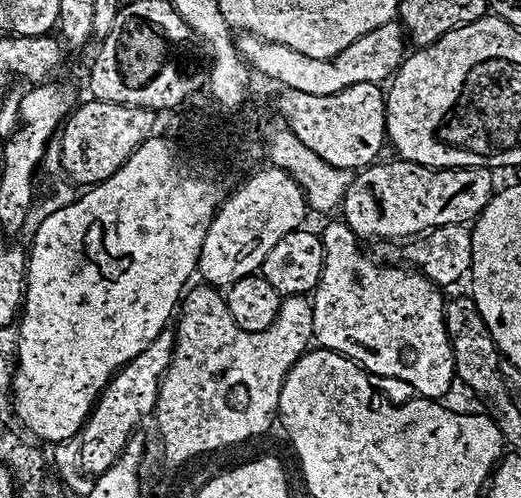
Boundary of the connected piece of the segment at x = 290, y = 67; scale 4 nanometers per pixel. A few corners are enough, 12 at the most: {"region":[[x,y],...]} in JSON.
{"region":[[397,20],[312,59],[241,32],[239,56],[283,89],[332,95],[393,77],[408,53]]}

